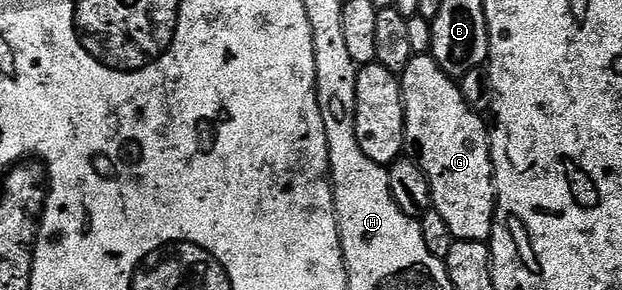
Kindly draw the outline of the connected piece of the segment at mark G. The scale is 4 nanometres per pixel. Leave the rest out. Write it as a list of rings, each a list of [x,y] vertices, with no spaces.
[[[429,54],[411,55],[406,63],[406,68],[400,73],[400,83],[402,86],[402,109],[404,110],[404,118],[406,119],[405,143],[414,147],[413,155],[420,161],[422,173],[425,174],[426,180],[430,184],[430,198],[432,201],[433,211],[440,214],[440,218],[444,218],[444,222],[448,226],[451,237],[455,241],[459,240],[481,240],[489,241],[490,232],[494,229],[494,205],[496,203],[496,185],[494,182],[494,166],[490,162],[490,137],[488,135],[488,124],[481,120],[472,109],[466,105],[466,100],[462,97],[462,92],[457,88],[455,81],[447,76],[445,72],[440,70],[438,63],[434,61],[433,56]]]

